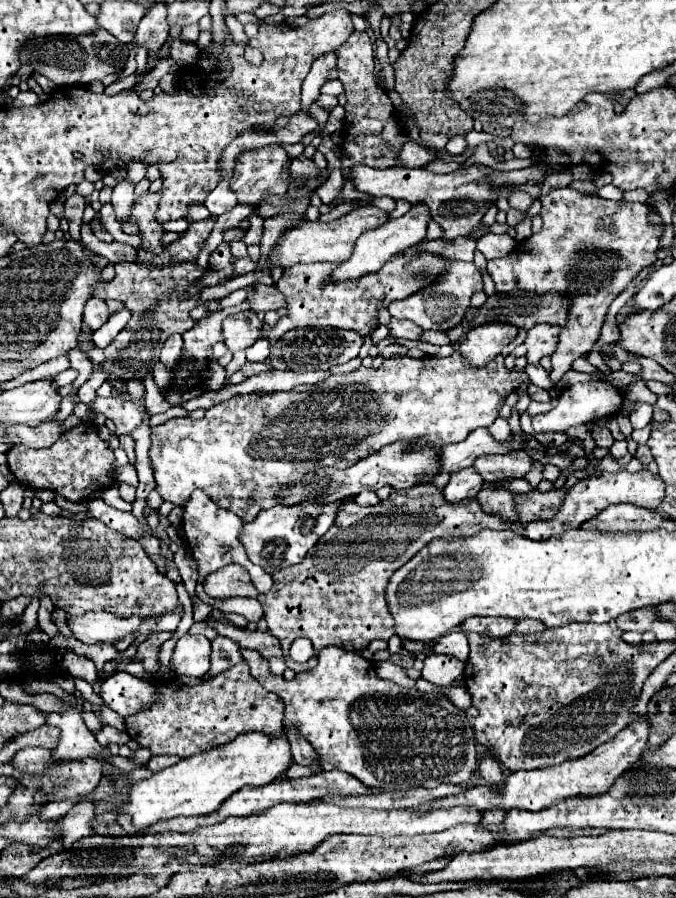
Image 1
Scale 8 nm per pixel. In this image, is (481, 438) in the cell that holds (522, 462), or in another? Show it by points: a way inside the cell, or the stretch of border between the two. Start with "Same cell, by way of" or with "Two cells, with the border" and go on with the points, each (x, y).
Two cells, with the border (474, 467), (475, 460), (484, 455), (503, 455), (512, 454), (513, 452), (518, 451), (525, 451)

